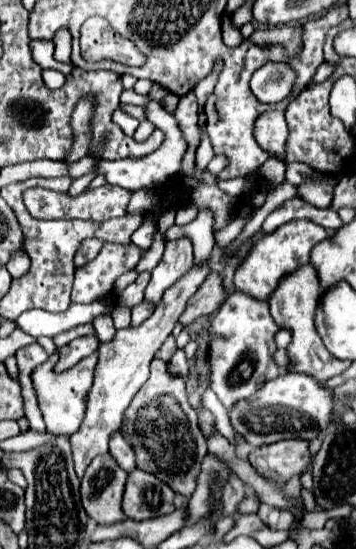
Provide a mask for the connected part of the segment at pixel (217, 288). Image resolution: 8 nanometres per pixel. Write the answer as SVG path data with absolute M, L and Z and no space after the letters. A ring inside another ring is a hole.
M211 272L207 280L199 286L199 290L191 296L191 300L185 306L185 312L179 318L181 326L189 326L199 316L209 316L217 310L217 306L225 300L225 290L221 286L221 276Z

